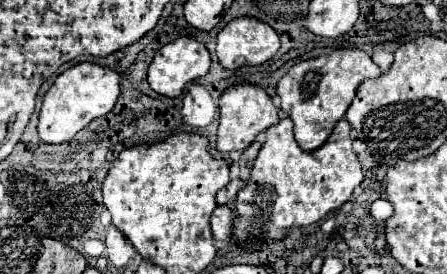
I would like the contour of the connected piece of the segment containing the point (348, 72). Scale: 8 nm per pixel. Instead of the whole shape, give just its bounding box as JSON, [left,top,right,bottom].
[277,50,381,152]

